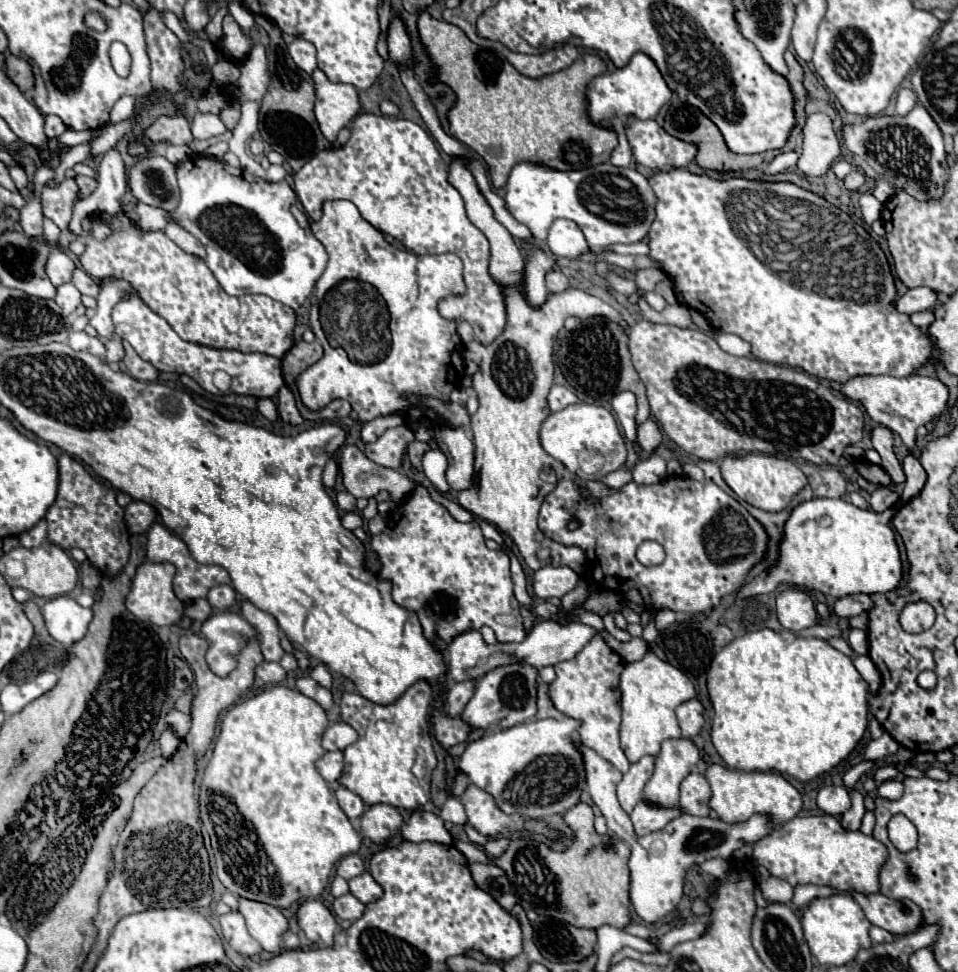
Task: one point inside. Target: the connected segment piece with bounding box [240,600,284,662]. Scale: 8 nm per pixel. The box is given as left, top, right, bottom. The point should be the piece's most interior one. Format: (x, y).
(265, 623)

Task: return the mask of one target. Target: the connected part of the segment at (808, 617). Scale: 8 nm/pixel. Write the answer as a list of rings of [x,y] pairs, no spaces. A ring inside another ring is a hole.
[[[796,588],[784,590],[776,596],[776,614],[780,624],[792,632],[800,632],[818,622],[812,598]]]

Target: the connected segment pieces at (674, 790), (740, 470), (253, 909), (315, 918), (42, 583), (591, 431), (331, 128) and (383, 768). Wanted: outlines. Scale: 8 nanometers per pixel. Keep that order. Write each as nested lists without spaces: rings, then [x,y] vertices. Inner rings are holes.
[[[670,738],[662,742],[662,750],[656,756],[656,768],[646,782],[644,796],[648,802],[660,806],[676,806],[680,782],[690,774],[700,760],[698,746],[690,738]]]
[[[746,454],[740,458],[726,456],[720,464],[720,470],[724,482],[736,492],[738,498],[768,512],[784,510],[792,502],[794,494],[798,494],[806,486],[806,476],[794,462],[766,454]]]
[[[238,898],[238,910],[246,920],[248,932],[260,942],[268,952],[282,950],[282,932],[288,930],[286,916],[272,904]]]
[[[320,900],[302,902],[296,910],[296,922],[310,942],[316,942],[320,946],[332,946],[338,924],[332,912]]]
[[[44,540],[38,548],[32,548],[32,550],[16,548],[16,550],[12,550],[8,556],[24,562],[24,566],[26,566],[26,574],[24,574],[22,578],[18,578],[18,580],[10,580],[10,584],[12,584],[12,586],[22,586],[22,588],[30,590],[30,592],[36,594],[36,596],[56,598],[56,596],[68,594],[68,592],[74,590],[74,586],[76,586],[76,582],[78,582],[78,570],[76,570],[74,560],[68,556],[66,550],[62,550],[60,546],[52,544],[50,540]]]
[[[578,402],[560,412],[552,412],[542,422],[540,442],[552,458],[560,460],[580,480],[600,480],[608,472],[614,472],[626,464],[626,444],[614,416],[610,410],[596,404]]]
[[[314,70],[312,78],[316,88],[314,114],[320,132],[328,142],[334,142],[338,132],[360,112],[358,94],[350,84],[332,84],[322,70]]]
[[[418,680],[412,684],[396,702],[392,704],[374,704],[358,692],[344,692],[340,702],[340,716],[346,724],[350,724],[358,732],[358,740],[344,750],[344,772],[340,784],[348,790],[354,790],[368,806],[372,804],[390,804],[406,810],[420,810],[430,796],[430,776],[436,768],[436,756],[430,738],[428,712],[432,702],[432,686],[426,680]]]

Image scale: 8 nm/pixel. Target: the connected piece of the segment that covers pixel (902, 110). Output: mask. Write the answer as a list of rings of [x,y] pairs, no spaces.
[[[900,88],[896,94],[896,114],[908,114],[916,104],[916,94],[912,88]]]

